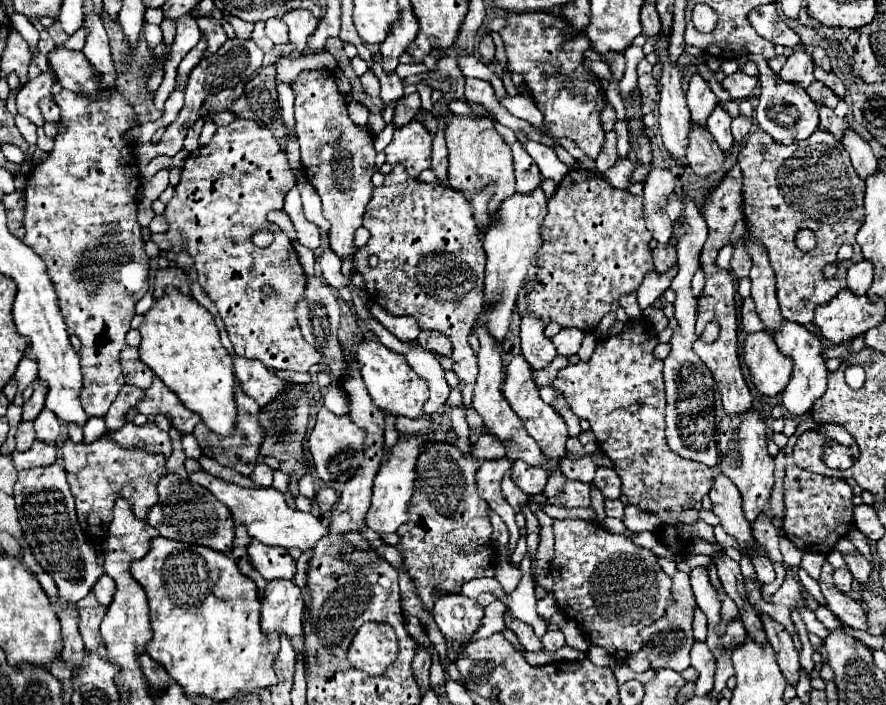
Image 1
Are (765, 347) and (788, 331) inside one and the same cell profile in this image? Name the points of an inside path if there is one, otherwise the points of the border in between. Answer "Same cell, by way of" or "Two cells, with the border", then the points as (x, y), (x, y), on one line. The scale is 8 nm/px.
Two cells, with the border (772, 333), (778, 349), (783, 354), (789, 356), (790, 359), (793, 359), (793, 371), (789, 383), (781, 394)

